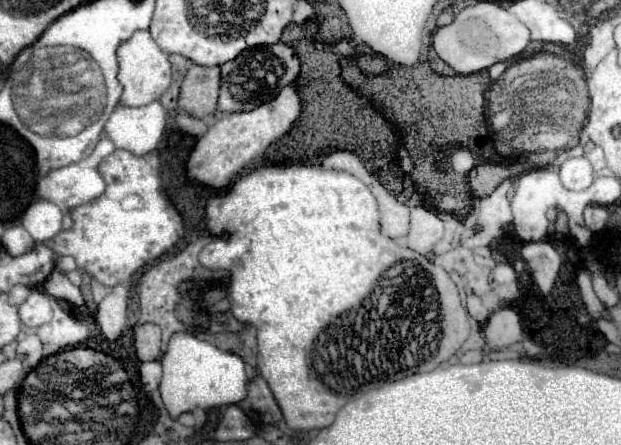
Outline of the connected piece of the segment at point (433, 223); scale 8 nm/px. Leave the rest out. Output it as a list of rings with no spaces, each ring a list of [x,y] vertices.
[[[414,207],[410,211],[410,231],[406,235],[406,247],[422,255],[430,255],[434,245],[442,239],[444,223],[428,209]]]

